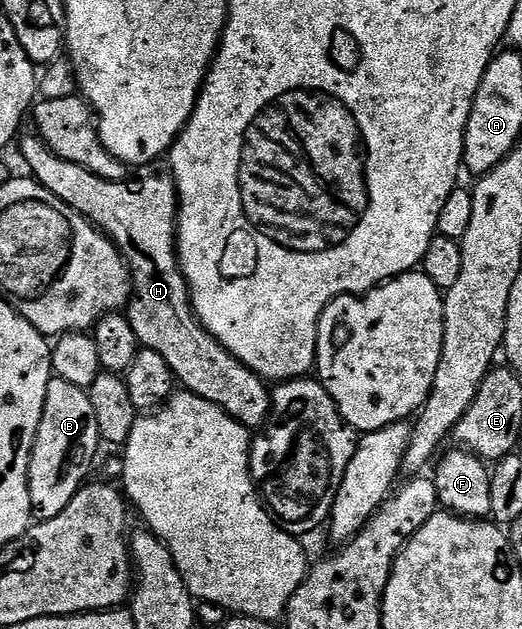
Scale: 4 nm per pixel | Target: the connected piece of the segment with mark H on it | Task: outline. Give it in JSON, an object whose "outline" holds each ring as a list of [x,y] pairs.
{"outline":[[[37,136],[23,137],[22,158],[30,165],[29,173],[34,181],[39,182],[52,196],[64,200],[68,208],[76,208],[76,212],[84,215],[93,226],[98,227],[114,247],[122,253],[126,261],[126,269],[130,271],[132,297],[125,311],[127,320],[132,324],[132,332],[136,332],[139,347],[146,347],[162,356],[173,377],[177,379],[191,394],[200,396],[212,404],[216,404],[228,416],[232,416],[240,425],[247,428],[261,428],[266,425],[270,416],[271,391],[267,383],[252,372],[232,352],[228,352],[214,337],[202,327],[202,321],[194,315],[194,306],[190,303],[190,289],[186,278],[182,275],[182,267],[178,265],[176,253],[176,221],[178,219],[178,190],[174,187],[174,177],[167,163],[159,160],[152,168],[141,171],[139,178],[113,182],[104,180],[92,172],[88,172],[80,164],[72,164],[63,158],[57,158]]]}

